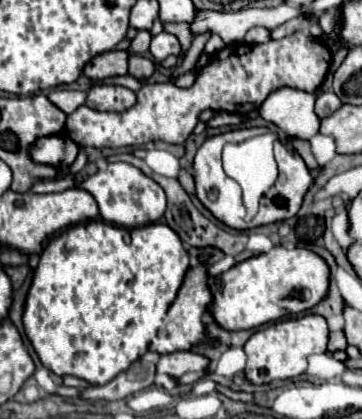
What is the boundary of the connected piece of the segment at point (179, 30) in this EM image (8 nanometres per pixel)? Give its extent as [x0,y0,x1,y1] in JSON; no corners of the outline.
[163,24,187,50]

